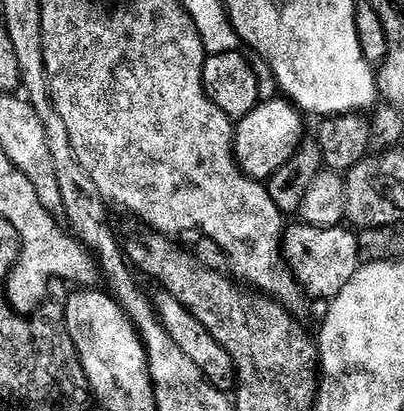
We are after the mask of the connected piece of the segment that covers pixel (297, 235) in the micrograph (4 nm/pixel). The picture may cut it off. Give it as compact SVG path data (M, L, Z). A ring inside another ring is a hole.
M304 223L291 224L284 230L284 238L281 242L281 252L283 261L290 272L293 273L294 279L301 286L306 294L313 297L325 297L332 299L339 295L343 287L347 286L351 277L355 275L359 268L359 254L357 251L357 233L351 231L348 233L345 227L321 228L319 226L308 225Z

